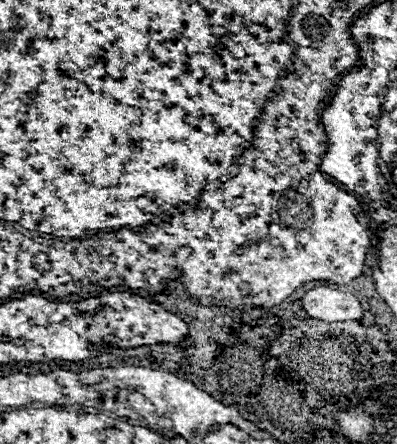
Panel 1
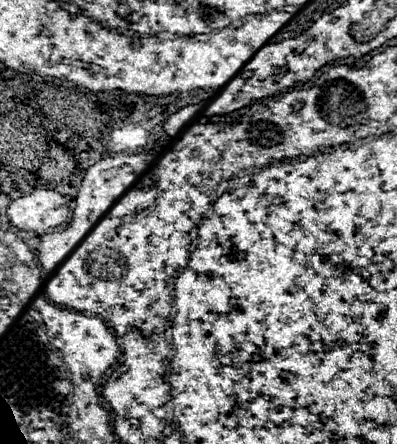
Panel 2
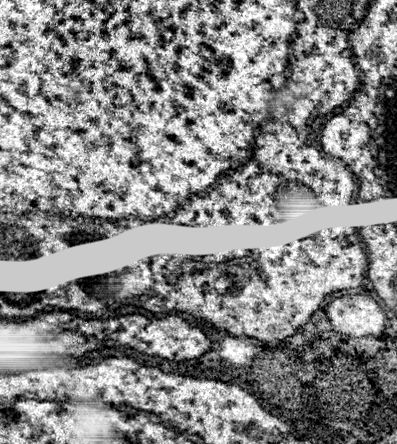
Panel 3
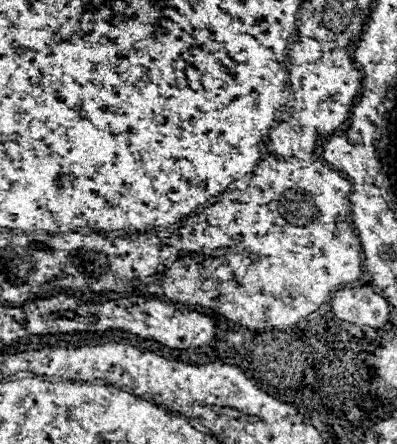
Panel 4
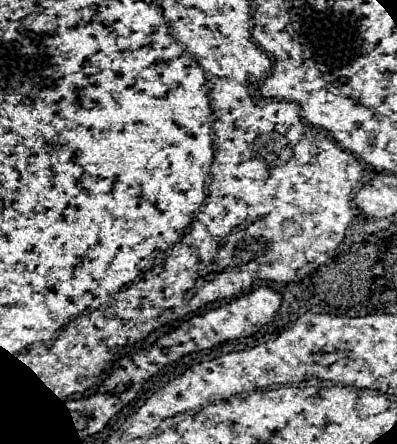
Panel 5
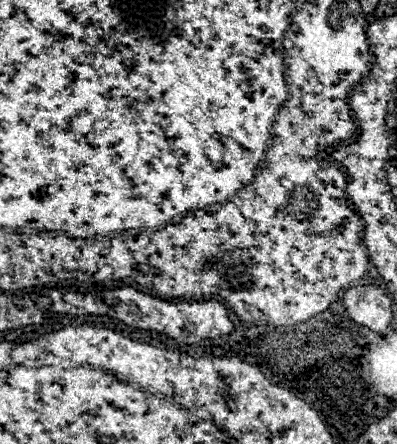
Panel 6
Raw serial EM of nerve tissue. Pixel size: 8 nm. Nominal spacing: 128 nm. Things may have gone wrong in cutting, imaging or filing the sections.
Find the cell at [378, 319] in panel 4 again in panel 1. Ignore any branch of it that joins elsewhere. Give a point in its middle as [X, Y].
[330, 306]

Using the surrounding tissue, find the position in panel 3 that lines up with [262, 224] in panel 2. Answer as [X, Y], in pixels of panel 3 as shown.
[133, 172]

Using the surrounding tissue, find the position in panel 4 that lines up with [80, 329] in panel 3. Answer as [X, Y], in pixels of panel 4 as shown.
[77, 315]

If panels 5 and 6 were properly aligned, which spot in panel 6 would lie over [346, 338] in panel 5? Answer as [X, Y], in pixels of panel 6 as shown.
[253, 401]

